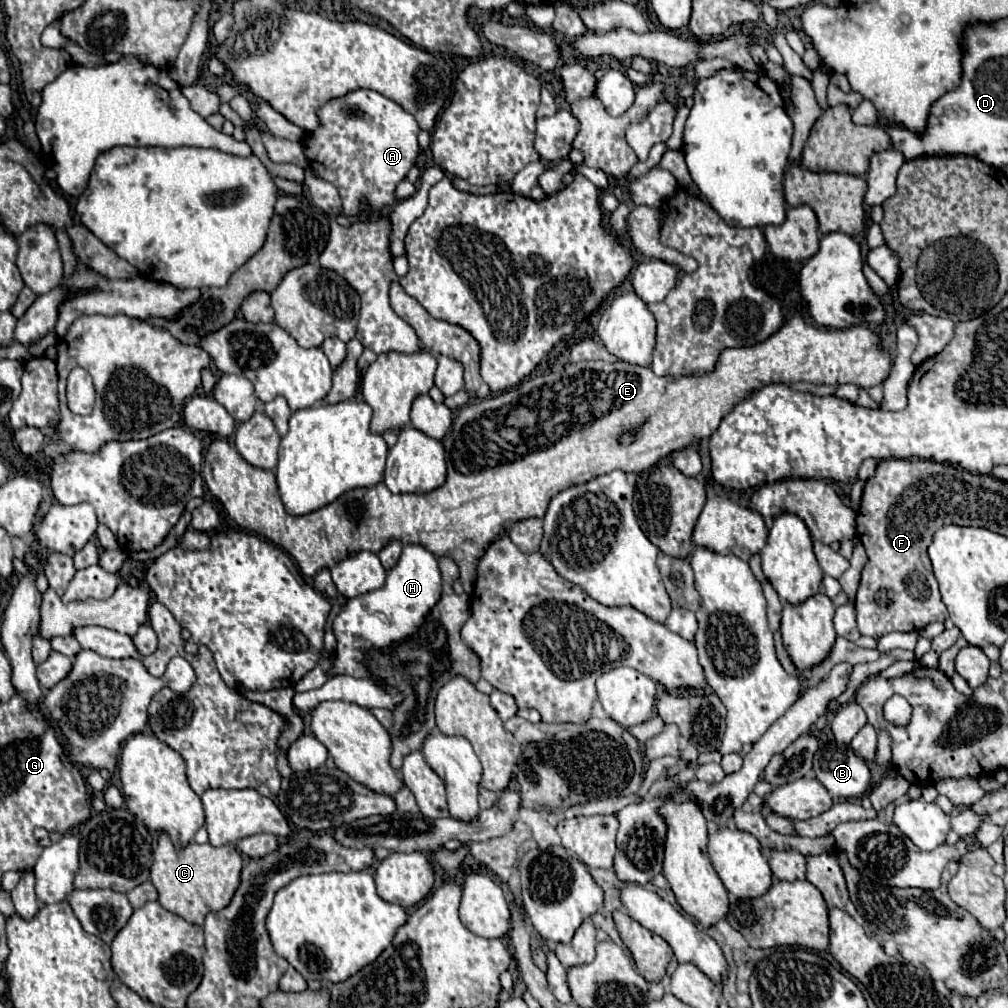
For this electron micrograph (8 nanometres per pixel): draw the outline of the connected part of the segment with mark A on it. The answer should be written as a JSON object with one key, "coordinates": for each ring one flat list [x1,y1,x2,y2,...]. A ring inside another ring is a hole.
{"coordinates":[[356,89,344,97,328,101,318,111,320,127,306,135,306,157,318,177,330,181,342,197,342,213,358,215,360,201,366,199,372,209,382,211,396,205,396,187,416,165,418,123,392,99,370,89]]}

